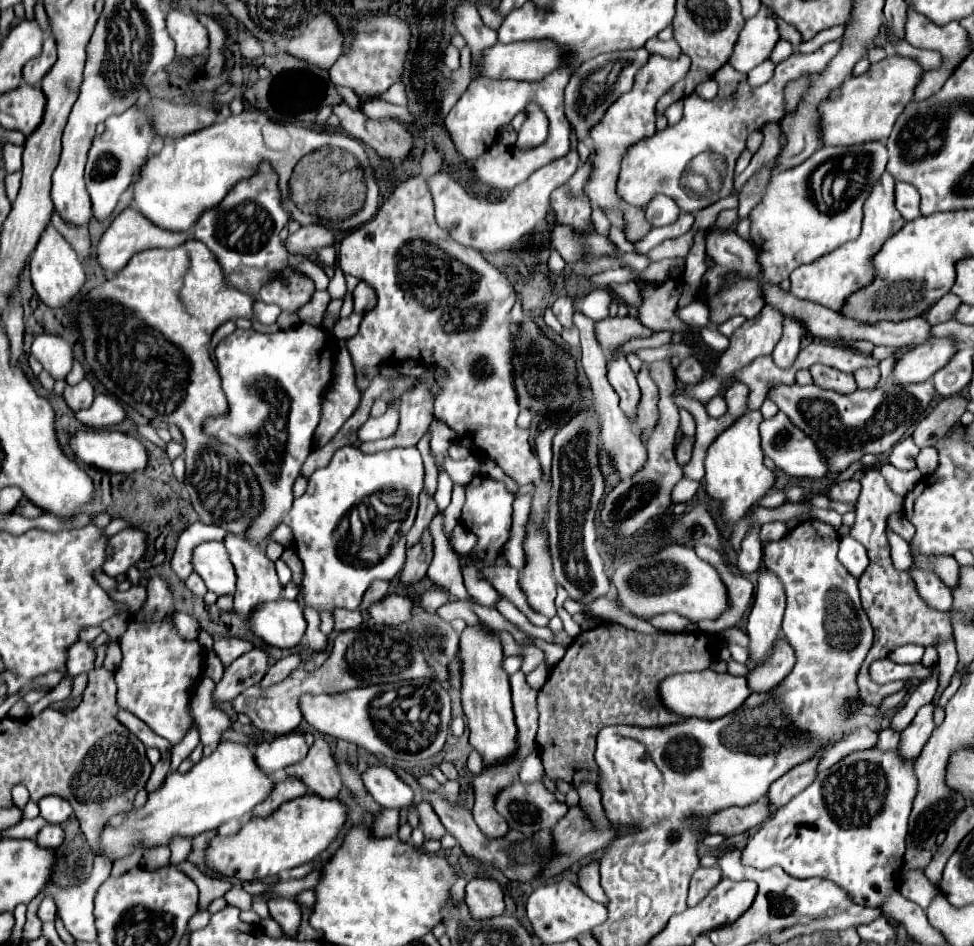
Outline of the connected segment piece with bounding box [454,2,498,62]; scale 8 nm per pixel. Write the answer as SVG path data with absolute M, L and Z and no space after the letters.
M462 2L456 10L454 10L454 18L456 18L456 28L458 32L464 36L464 40L468 42L470 50L472 50L472 62L478 62L478 58L482 56L482 50L488 50L490 46L498 44L498 36L494 28L488 28L476 6L470 2Z

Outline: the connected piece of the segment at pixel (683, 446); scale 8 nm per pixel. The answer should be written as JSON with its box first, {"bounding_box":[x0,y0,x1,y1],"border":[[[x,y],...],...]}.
{"bounding_box":[676,436,694,466],"border":[[[682,436],[682,440],[678,442],[678,446],[676,446],[676,460],[678,460],[680,466],[684,466],[690,460],[692,444],[694,444],[694,438],[686,438],[686,436]]]}

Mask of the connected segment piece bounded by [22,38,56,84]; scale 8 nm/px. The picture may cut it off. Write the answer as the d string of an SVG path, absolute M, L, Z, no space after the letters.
M46 38L42 54L26 62L26 66L22 68L22 80L26 84L38 84L46 76L46 72L52 68L54 62L56 62L56 44L52 38Z

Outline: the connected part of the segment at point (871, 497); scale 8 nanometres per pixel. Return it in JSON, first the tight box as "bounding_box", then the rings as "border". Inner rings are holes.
{"bounding_box":[850,468,952,704],"border":[[[868,468],[864,470],[864,476],[860,480],[862,484],[862,494],[856,502],[856,524],[850,530],[850,536],[858,540],[860,544],[866,546],[870,564],[866,572],[860,578],[860,598],[862,606],[872,622],[874,628],[874,646],[868,652],[860,674],[858,674],[858,686],[860,686],[860,696],[866,704],[880,704],[882,698],[902,690],[903,681],[889,684],[876,684],[870,680],[868,668],[874,660],[886,658],[894,646],[904,646],[904,644],[920,644],[920,646],[932,646],[940,640],[952,638],[952,624],[950,624],[950,612],[938,612],[930,608],[916,592],[916,586],[910,578],[910,572],[900,572],[892,566],[890,560],[890,544],[886,538],[886,518],[892,512],[898,512],[902,508],[902,496],[894,494],[888,486],[884,476],[880,474],[878,468]],[[892,502],[892,504],[890,504]]]}

